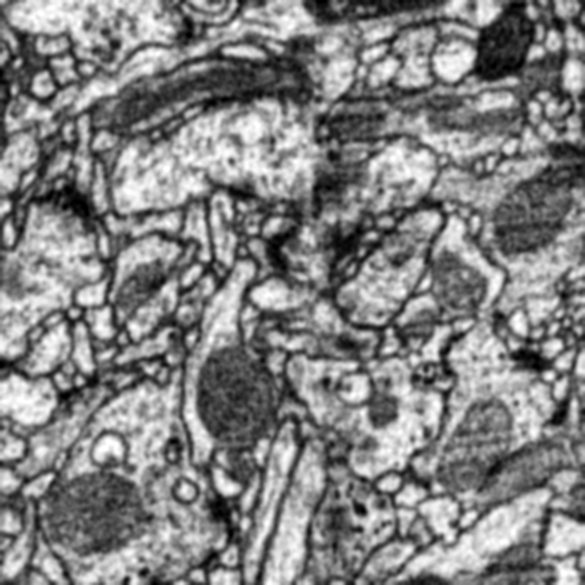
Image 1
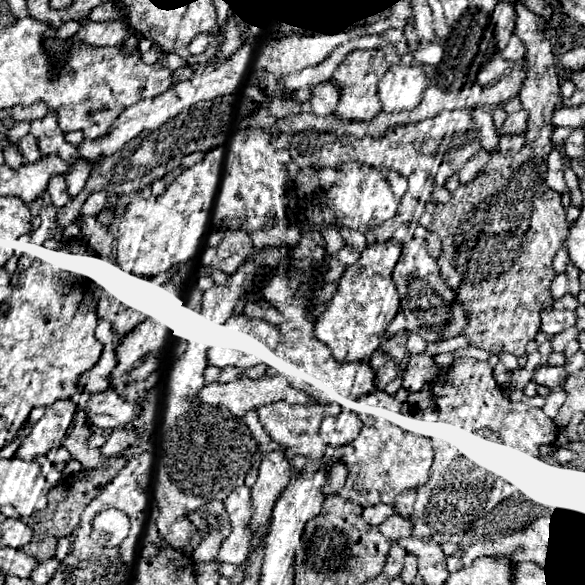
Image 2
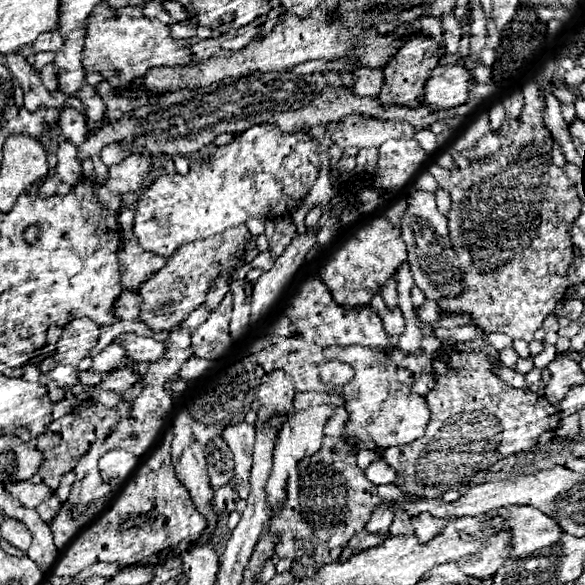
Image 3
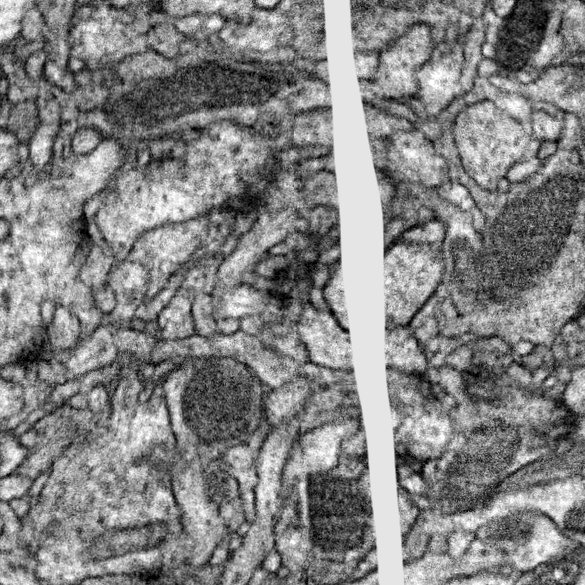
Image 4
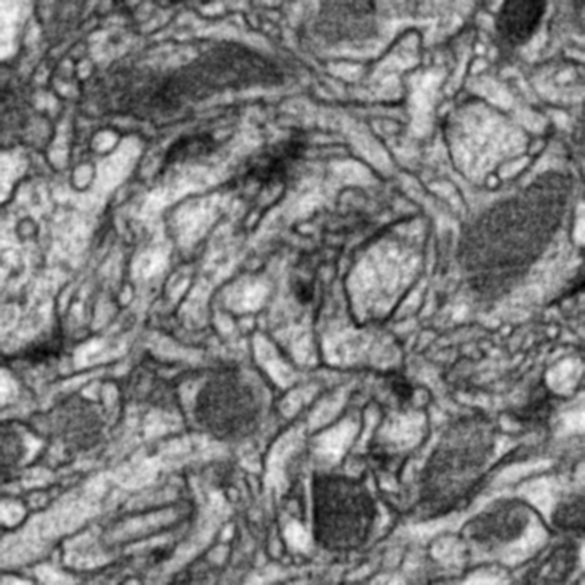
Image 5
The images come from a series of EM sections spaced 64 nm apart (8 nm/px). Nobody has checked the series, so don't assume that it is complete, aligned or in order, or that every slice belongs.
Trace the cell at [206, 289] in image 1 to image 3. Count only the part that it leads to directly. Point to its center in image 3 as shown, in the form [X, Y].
[212, 341]

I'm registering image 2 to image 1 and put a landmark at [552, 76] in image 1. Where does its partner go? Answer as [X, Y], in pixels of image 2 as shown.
[517, 87]

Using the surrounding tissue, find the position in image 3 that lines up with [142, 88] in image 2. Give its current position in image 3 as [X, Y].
[170, 50]

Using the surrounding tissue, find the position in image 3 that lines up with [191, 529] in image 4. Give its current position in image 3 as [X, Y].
[194, 509]

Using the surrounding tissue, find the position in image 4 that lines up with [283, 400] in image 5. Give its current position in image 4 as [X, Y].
[272, 395]

